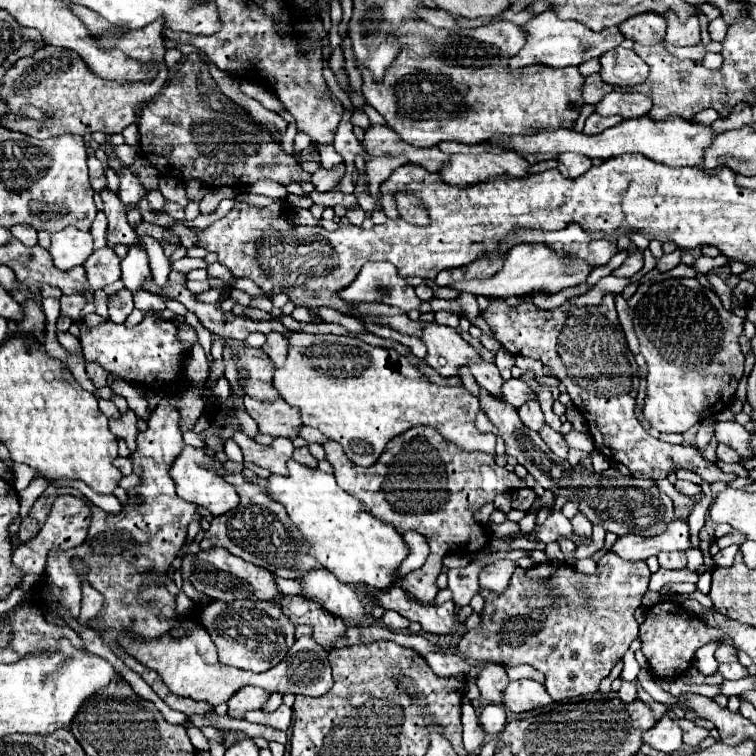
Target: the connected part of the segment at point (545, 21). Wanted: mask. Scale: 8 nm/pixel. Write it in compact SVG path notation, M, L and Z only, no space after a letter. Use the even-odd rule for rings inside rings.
M544 11L538 17L530 19L524 25L524 29L528 33L528 39L526 39L526 45L520 49L520 53L508 61L508 65L512 69L526 67L532 63L544 63L544 65L552 65L552 67L580 65L592 57L604 55L606 51L618 47L624 41L624 35L620 33L618 27L606 27L602 31L592 31L580 21L574 21L574 19L564 21L564 19L554 17L554 13L550 13L550 11Z

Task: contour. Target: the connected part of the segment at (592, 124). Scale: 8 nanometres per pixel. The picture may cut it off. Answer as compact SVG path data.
M592 113L588 119L586 119L586 125L584 125L584 133L588 135L596 135L596 133L602 133L604 129L608 127L614 127L622 121L622 117L618 115L612 115L612 117L602 117L598 113Z

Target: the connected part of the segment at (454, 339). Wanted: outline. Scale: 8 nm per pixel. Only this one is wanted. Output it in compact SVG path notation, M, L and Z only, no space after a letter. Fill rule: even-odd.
M426 323L422 329L422 341L428 347L426 363L442 377L456 375L460 365L468 365L468 359L478 357L472 345L468 345L452 327L446 325ZM440 357L446 359L444 365L440 363Z

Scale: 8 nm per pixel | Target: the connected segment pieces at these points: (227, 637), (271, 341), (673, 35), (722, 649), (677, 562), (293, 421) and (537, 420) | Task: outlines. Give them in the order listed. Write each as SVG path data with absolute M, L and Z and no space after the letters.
M214 601L202 611L200 621L214 639L220 661L230 667L250 669L254 673L268 671L278 665L294 645L294 623L280 607L266 605L264 601Z
M272 331L270 335L266 335L266 343L262 345L262 351L272 359L272 363L278 367L282 365L282 361L286 359L286 337L282 333L276 333Z
M674 11L666 13L668 29L666 29L666 41L674 45L696 45L700 41L700 27L698 19L694 15L688 17L688 21L680 21Z
M724 643L718 645L718 649L716 649L716 661L718 663L730 663L730 661L736 661L736 659L738 657L736 657L736 649L734 647L724 645Z
M684 551L660 553L658 561L660 561L660 567L664 567L664 569L682 569L682 567L686 567L686 555L684 555Z
M248 395L242 397L244 407L252 415L252 419L258 423L260 433L268 433L274 437L296 437L296 429L302 425L298 417L298 409L292 405L286 405L286 401L256 401Z
M536 399L526 401L526 403L518 409L518 413L520 413L522 423L524 423L528 429L532 429L532 431L538 431L538 429L544 425L544 413L542 413L540 403L538 403Z

